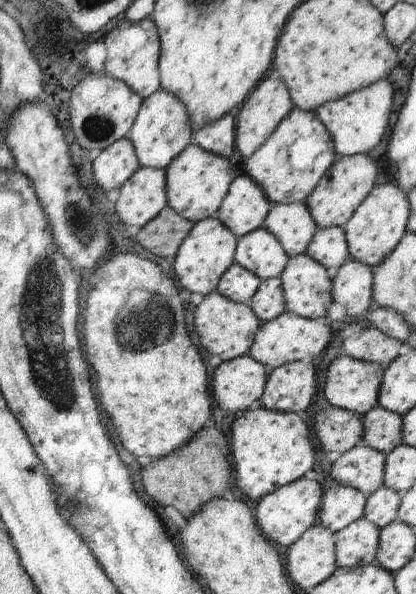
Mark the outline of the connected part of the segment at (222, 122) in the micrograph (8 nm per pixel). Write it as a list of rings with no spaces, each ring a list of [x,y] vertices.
[[[226,113],[219,121],[207,124],[193,134],[193,143],[201,149],[229,159],[235,151],[235,113]]]

